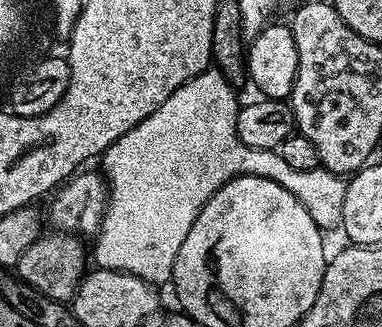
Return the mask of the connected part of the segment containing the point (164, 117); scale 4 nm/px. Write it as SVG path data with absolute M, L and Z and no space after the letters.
M208 70L200 76L194 76L189 83L165 98L165 102L161 102L161 106L153 110L149 118L117 138L117 142L113 142L113 146L103 153L101 172L109 189L109 203L107 213L103 215L103 226L94 241L93 260L98 267L133 274L152 286L168 283L177 250L181 250L181 242L185 242L185 234L189 234L193 222L209 198L213 198L221 186L237 176L269 178L277 182L277 186L285 186L285 190L289 190L289 194L293 194L293 198L305 206L309 218L313 218L320 230L338 229L342 225L347 180L322 166L313 170L293 170L293 166L281 158L278 150L245 146L237 134L237 114L241 100L235 97L234 91L236 89L231 81L218 70Z

